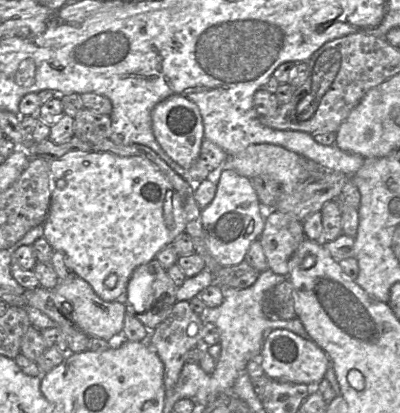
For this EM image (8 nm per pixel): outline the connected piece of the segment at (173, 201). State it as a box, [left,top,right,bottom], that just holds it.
[44,151,186,301]

